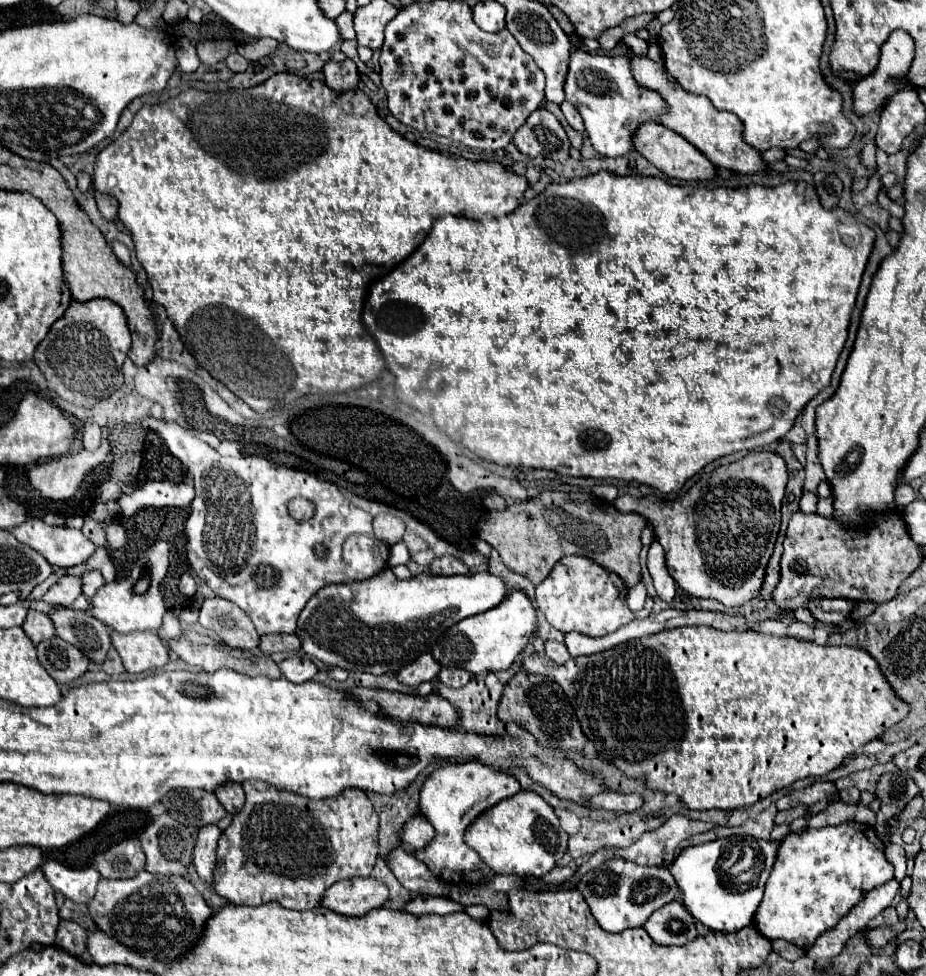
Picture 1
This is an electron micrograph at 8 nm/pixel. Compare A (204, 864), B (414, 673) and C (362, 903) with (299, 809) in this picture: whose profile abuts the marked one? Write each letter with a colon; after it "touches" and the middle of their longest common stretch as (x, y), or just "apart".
A: touches (215, 859)
B: apart
C: touches (339, 881)

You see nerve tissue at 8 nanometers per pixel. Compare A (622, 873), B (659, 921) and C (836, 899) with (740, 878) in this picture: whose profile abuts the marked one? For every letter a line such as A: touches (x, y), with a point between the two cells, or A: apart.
A: touches (676, 882)
B: touches (688, 910)
C: touches (765, 884)

